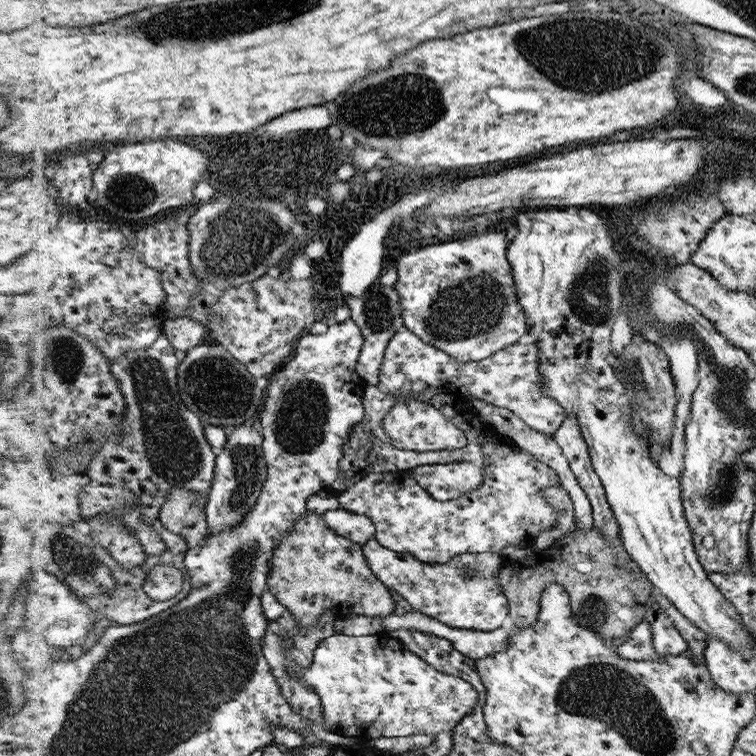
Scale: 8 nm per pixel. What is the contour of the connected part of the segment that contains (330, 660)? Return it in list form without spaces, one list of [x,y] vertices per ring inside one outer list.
[[[382,630],[376,635],[370,636],[346,636],[345,634],[333,634],[328,638],[320,641],[318,648],[313,652],[312,664],[309,667],[315,670],[319,670],[320,673],[325,673],[325,676],[332,677],[332,680],[328,682],[326,686],[326,694],[322,694],[321,705],[323,706],[322,711],[322,722],[324,727],[329,731],[335,733],[342,733],[343,735],[350,735],[356,738],[360,738],[362,743],[366,740],[380,737],[404,737],[412,736],[416,734],[438,734],[439,732],[451,731],[461,721],[462,717],[465,717],[466,713],[469,713],[474,707],[481,704],[482,697],[481,693],[476,691],[469,682],[466,682],[463,678],[456,676],[450,676],[449,674],[436,671],[434,667],[424,662],[418,655],[406,650],[402,643],[395,638],[390,638],[390,635],[386,630]]]

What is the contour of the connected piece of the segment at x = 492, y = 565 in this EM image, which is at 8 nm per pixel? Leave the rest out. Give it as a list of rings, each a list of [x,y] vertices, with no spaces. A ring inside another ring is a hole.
[[[375,539],[366,542],[364,545],[364,555],[366,562],[369,563],[370,570],[373,571],[374,574],[377,575],[378,578],[381,579],[382,582],[385,583],[386,586],[390,587],[390,590],[394,589],[397,594],[400,594],[402,598],[410,604],[414,611],[421,612],[422,614],[427,614],[432,618],[438,620],[438,622],[443,622],[444,624],[456,627],[456,628],[463,628],[468,630],[479,630],[479,631],[491,631],[500,628],[502,624],[504,624],[504,620],[506,620],[506,616],[509,614],[509,601],[508,596],[504,593],[497,581],[497,574],[501,566],[502,555],[498,553],[464,553],[464,554],[456,554],[453,556],[448,562],[443,563],[429,563],[429,562],[422,562],[421,559],[418,559],[415,555],[406,553],[406,552],[397,552],[389,550],[388,547],[382,546],[382,544],[378,543]],[[467,570],[473,570],[471,575],[467,575]]]

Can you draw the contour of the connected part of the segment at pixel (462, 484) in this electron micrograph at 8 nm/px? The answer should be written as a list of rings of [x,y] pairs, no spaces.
[[[462,461],[418,466],[412,468],[408,475],[432,498],[444,502],[478,489],[484,478],[484,470],[470,462]]]

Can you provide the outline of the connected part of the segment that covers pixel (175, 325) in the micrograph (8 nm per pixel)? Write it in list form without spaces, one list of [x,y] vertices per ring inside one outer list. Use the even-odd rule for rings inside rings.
[[[188,317],[168,320],[164,331],[182,355],[200,346],[206,336],[206,327],[201,322]]]

